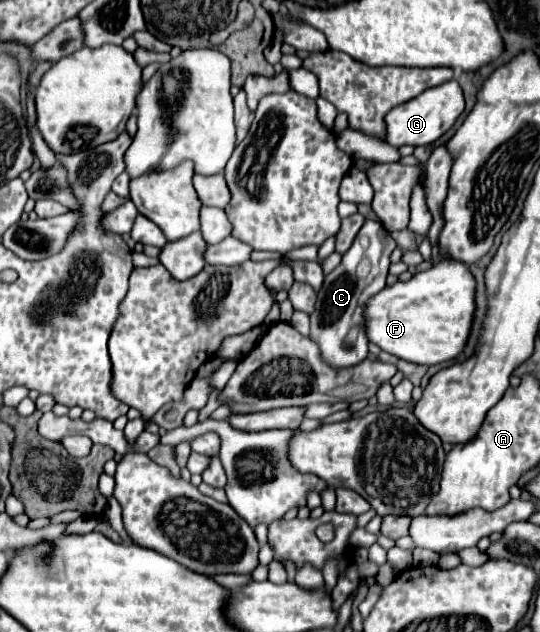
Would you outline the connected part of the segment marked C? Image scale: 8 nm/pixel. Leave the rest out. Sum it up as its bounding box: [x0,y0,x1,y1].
[309,221,397,369]

